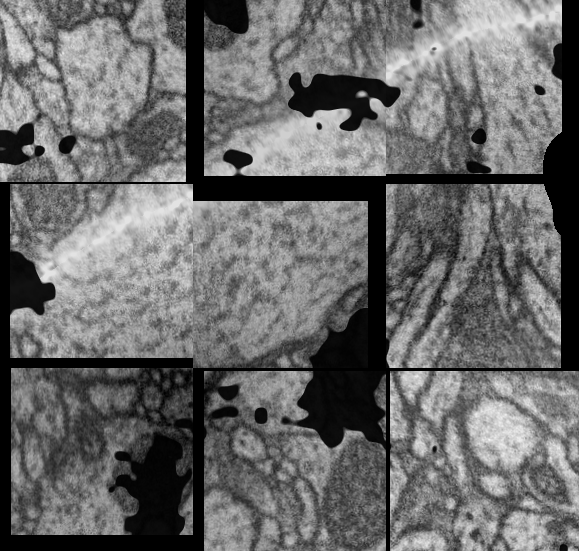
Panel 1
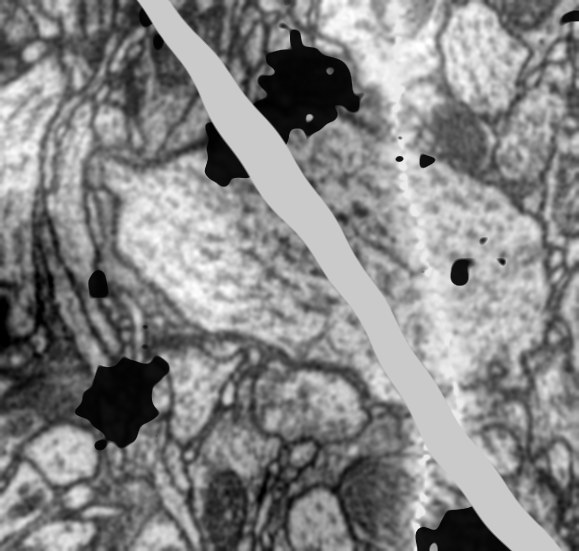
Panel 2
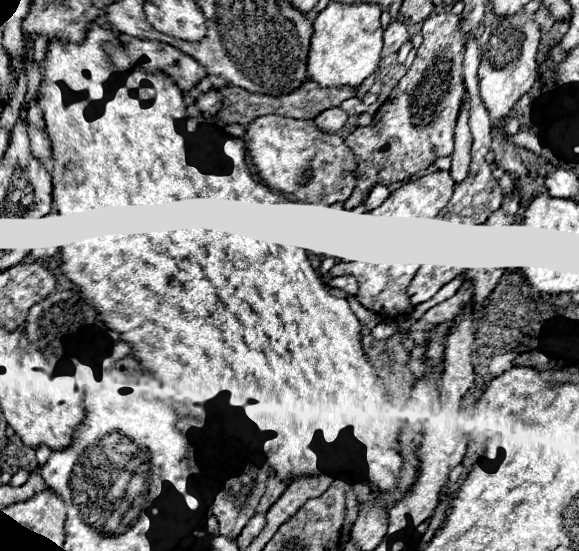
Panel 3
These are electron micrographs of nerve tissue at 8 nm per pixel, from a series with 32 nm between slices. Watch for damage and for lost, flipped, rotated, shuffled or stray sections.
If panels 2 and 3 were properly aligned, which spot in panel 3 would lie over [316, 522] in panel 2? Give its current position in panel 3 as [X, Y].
[343, 53]

